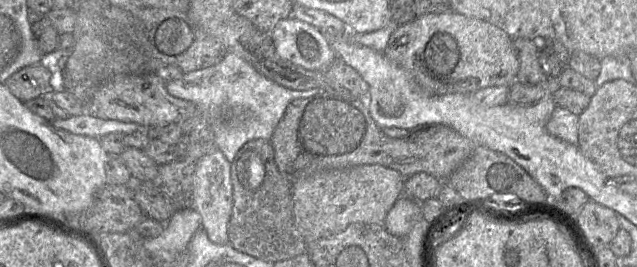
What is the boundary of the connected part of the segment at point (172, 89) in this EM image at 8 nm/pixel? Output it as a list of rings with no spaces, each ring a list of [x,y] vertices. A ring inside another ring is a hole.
[[[227,53],[214,66],[186,73],[178,80],[166,82],[166,90],[171,96],[189,101],[198,108],[214,134],[216,148],[230,163],[248,141],[270,141],[290,102],[320,92],[317,88],[291,90],[283,87],[261,75],[235,53]]]

